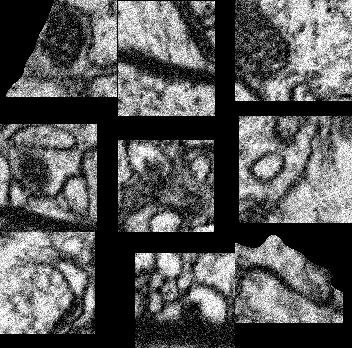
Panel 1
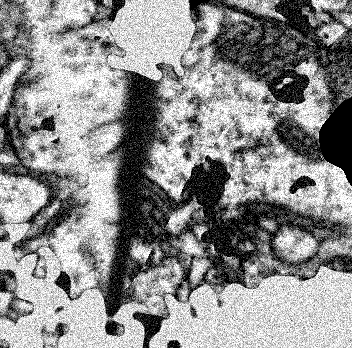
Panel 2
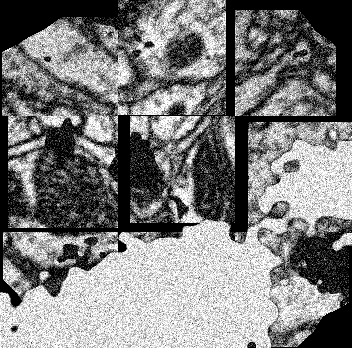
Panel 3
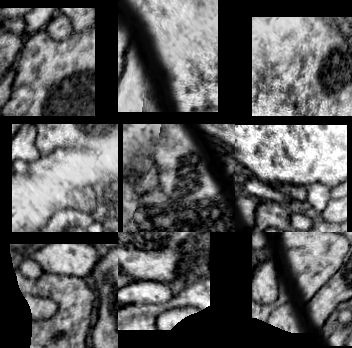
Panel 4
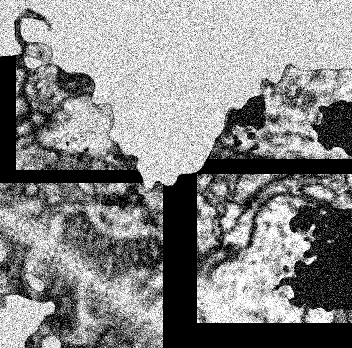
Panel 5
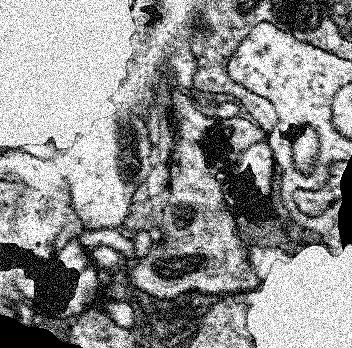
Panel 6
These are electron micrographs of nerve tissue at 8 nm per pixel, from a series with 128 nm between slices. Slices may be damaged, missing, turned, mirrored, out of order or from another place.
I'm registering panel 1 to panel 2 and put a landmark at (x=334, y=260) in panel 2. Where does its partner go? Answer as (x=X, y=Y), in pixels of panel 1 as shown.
(x=65, y=65)

